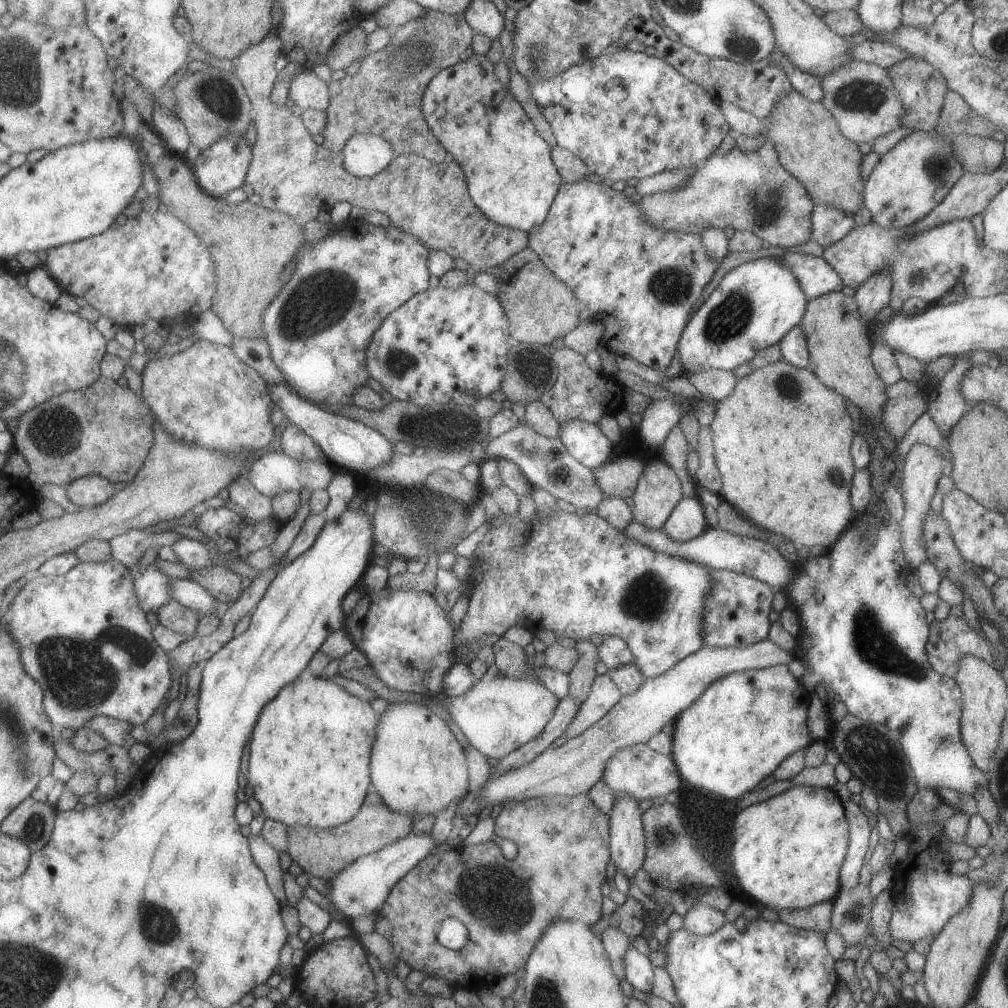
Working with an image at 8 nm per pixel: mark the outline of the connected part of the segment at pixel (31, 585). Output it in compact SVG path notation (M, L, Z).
M113 558L110 561L96 563L82 561L75 568L72 568L67 574L51 576L36 574L28 577L26 584L17 594L11 603L13 608L13 616L10 620L8 629L12 635L21 643L23 654L22 661L28 673L41 683L44 688L44 705L52 722L58 728L70 728L74 732L86 726L99 715L118 718L122 721L130 722L133 725L145 724L161 706L161 702L168 696L173 684L173 676L171 676L171 660L170 656L157 641L154 636L155 626L151 625L149 618L147 618L147 611L140 605L140 598L136 593L136 584L134 583L134 576L132 570L121 561Z

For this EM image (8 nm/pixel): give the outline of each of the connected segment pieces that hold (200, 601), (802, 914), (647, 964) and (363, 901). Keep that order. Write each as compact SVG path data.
M189 577L171 579L172 598L195 610L200 616L216 614L216 598L199 581Z
M823 901L807 908L780 910L778 920L790 927L821 931L825 934L830 930L830 914L832 901Z
M632 946L627 947L623 954L624 979L631 984L635 993L641 997L651 990L653 965L646 954Z
M430 832L426 834L411 833L398 843L383 847L380 851L356 860L343 867L342 871L329 880L328 898L345 919L359 918L368 914L379 914L387 902L393 887L415 868L424 858L431 855L433 848L439 845Z

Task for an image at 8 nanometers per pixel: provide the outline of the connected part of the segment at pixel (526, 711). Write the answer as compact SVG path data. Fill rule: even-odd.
M486 677L476 682L465 694L438 694L439 704L449 712L453 722L475 748L493 758L503 758L545 730L561 699L544 682L529 678Z

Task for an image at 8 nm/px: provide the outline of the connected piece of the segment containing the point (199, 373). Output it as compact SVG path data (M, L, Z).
M199 339L190 346L187 350L173 353L172 355L165 355L161 358L151 359L143 372L143 394L147 404L152 408L156 418L160 421L160 424L165 427L171 434L171 436L182 443L190 445L199 445L202 447L210 448L214 451L222 453L249 453L249 452L263 452L267 450L277 434L275 434L275 426L273 426L273 397L268 389L268 382L255 370L252 366L249 366L244 360L241 360L235 351L230 346L225 346L207 339Z

